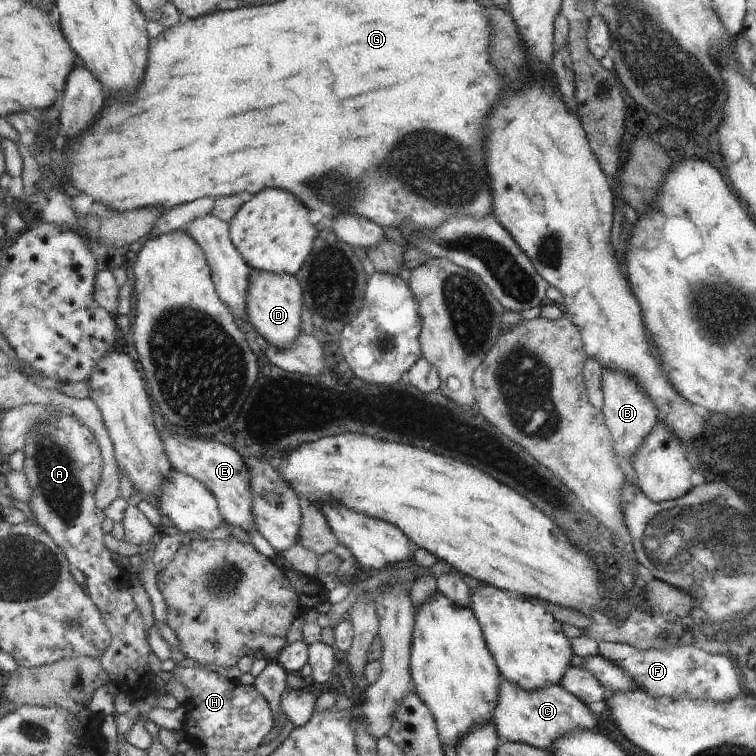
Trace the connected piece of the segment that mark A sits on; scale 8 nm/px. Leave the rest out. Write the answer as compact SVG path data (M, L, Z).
M74 413L63 414L53 422L45 422L33 428L24 443L24 473L33 488L33 500L28 505L31 514L63 549L72 568L76 567L84 573L91 598L102 612L103 620L113 636L111 646L100 657L102 666L110 680L115 680L120 692L130 698L132 694L137 698L143 697L150 693L156 676L149 666L149 656L153 649L149 644L145 620L131 592L133 574L113 562L113 553L103 542L101 524L106 512L96 503L105 468L101 446L95 434Z

